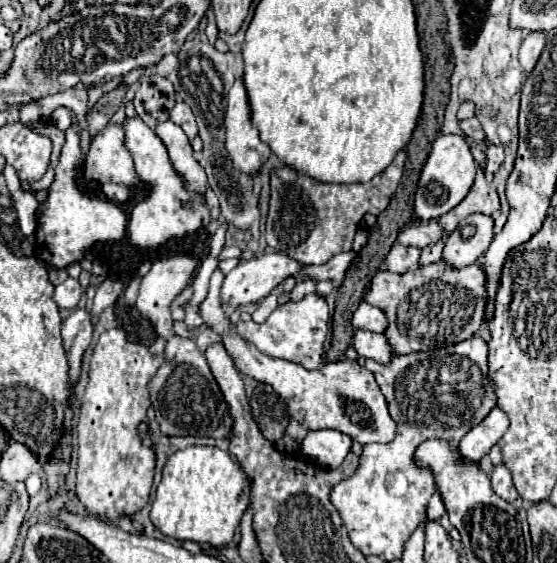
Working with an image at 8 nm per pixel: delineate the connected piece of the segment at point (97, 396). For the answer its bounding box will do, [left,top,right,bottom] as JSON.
[76,330,164,520]

